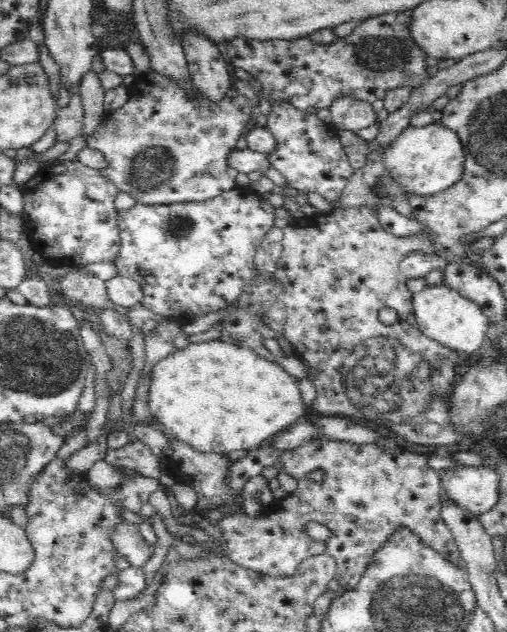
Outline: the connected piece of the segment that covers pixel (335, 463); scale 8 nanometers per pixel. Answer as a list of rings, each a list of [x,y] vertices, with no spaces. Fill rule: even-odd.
[[[327,437],[309,439],[297,448],[283,451],[274,462],[277,470],[297,477],[298,487],[283,500],[274,500],[255,518],[247,516],[245,510],[236,509],[233,514],[224,516],[215,522],[221,529],[222,551],[234,560],[236,564],[245,566],[250,570],[263,571],[271,575],[292,575],[298,567],[313,556],[327,554],[336,561],[335,580],[339,586],[347,590],[355,588],[361,576],[368,570],[375,554],[387,544],[387,540],[397,530],[407,528],[416,536],[424,546],[433,549],[437,554],[455,565],[459,565],[462,556],[459,545],[441,517],[442,489],[440,478],[435,470],[431,470],[423,457],[413,455],[403,456],[399,452],[387,452],[376,444],[352,443],[349,441],[329,440]],[[314,468],[325,469],[325,476],[321,482],[306,479],[306,474]],[[318,522],[331,529],[331,536],[327,541],[319,541],[307,533],[307,524]]]

